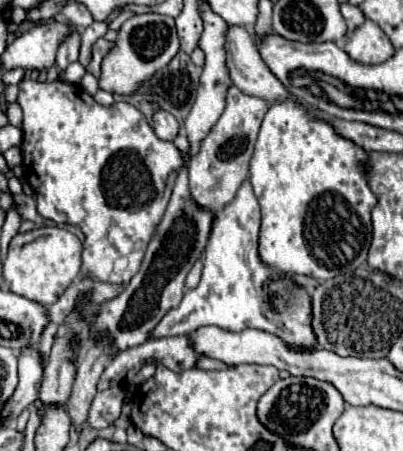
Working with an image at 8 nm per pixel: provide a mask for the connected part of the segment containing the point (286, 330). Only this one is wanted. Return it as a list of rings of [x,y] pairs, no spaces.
[[[246,180],[240,186],[236,198],[214,218],[212,234],[202,258],[204,270],[200,284],[192,290],[186,290],[180,306],[172,308],[150,336],[184,336],[200,326],[212,324],[230,332],[256,328],[278,336],[296,352],[316,350],[318,344],[316,334],[312,332],[310,294],[288,274],[280,274],[276,268],[270,268],[260,260],[258,232],[260,206],[250,182]]]

